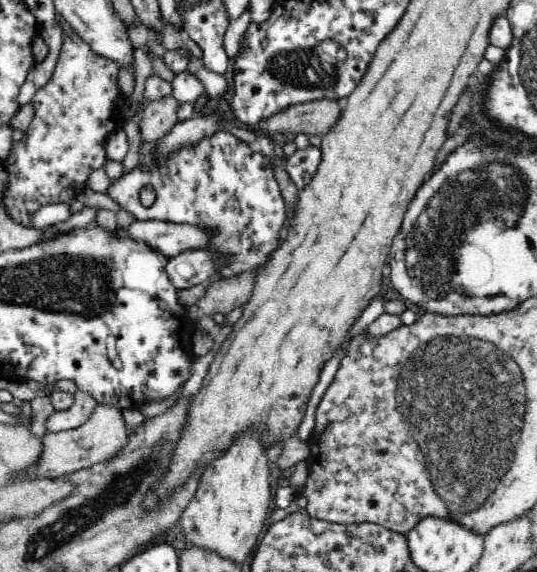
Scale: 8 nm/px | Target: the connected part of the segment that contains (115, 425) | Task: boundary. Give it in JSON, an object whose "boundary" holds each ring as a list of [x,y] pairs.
{"boundary":[[[97,403],[89,419],[75,427],[58,432],[46,432],[41,439],[42,453],[37,463],[33,463],[31,473],[19,475],[37,475],[37,477],[56,478],[64,474],[85,469],[95,463],[111,460],[117,456],[127,443],[127,427],[121,411],[108,403]]]}

